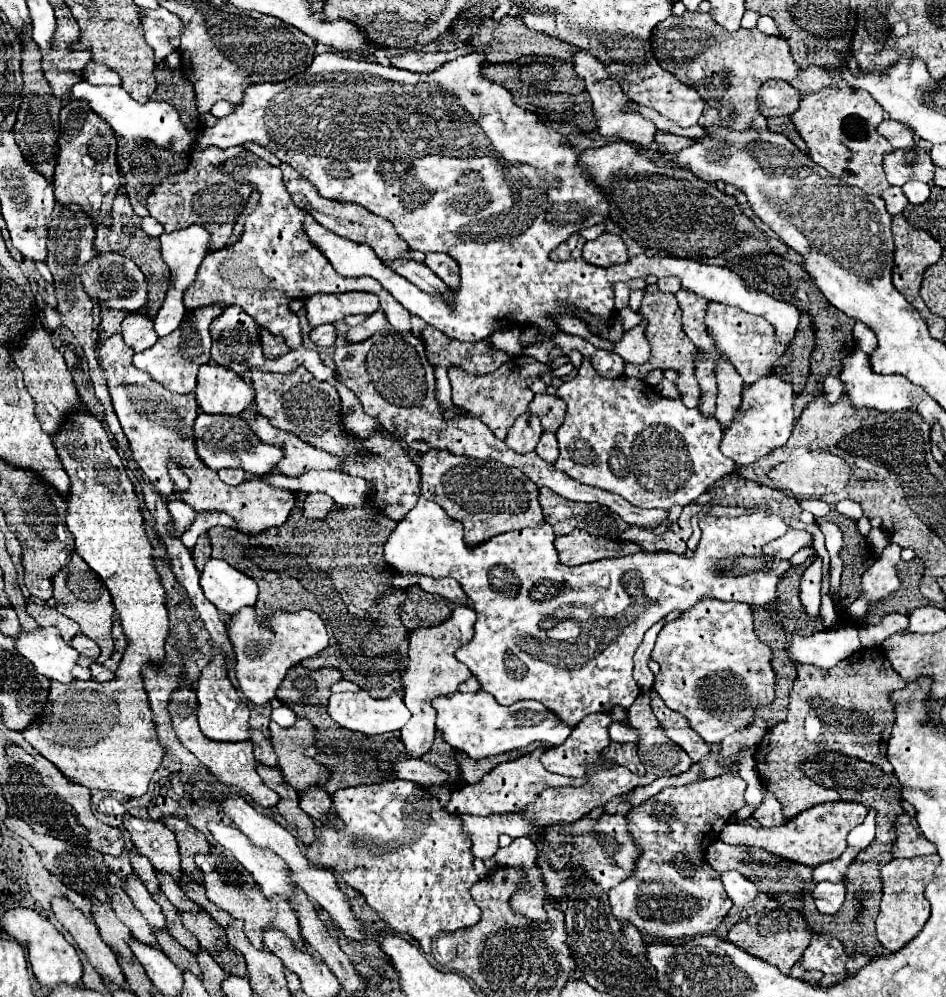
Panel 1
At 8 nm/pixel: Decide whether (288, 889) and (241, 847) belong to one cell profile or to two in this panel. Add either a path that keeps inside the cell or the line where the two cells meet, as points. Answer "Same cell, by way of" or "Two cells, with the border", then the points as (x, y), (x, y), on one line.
Same cell, by way of (268, 877)

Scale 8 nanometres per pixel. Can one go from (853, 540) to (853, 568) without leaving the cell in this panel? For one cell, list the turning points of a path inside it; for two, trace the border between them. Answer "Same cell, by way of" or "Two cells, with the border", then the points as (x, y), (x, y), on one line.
Same cell, by way of (859, 554)

